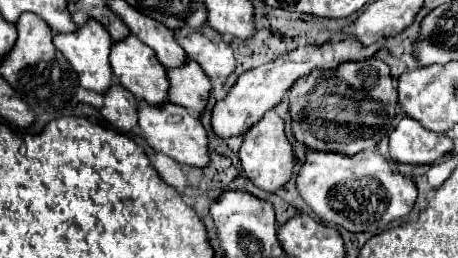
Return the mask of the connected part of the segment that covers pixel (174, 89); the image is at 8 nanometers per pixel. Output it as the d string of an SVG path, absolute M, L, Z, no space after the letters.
M188 61L180 69L168 69L170 77L170 101L194 111L202 113L206 109L212 83L202 73L202 67L196 61Z

